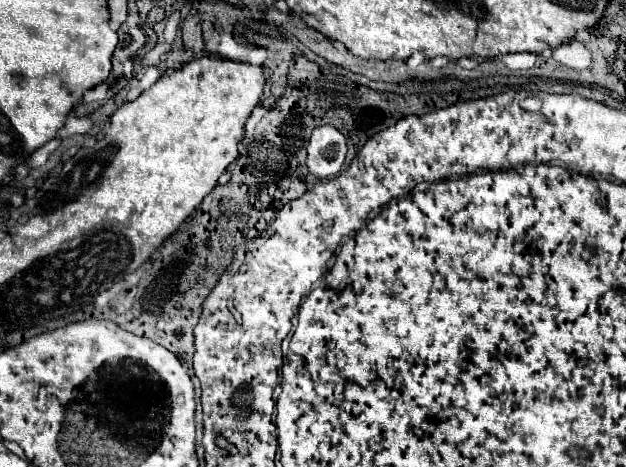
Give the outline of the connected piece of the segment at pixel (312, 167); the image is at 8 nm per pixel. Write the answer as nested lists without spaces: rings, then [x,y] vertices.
[[[318,126],[308,142],[308,172],[320,180],[334,178],[346,158],[346,140],[334,126]]]

